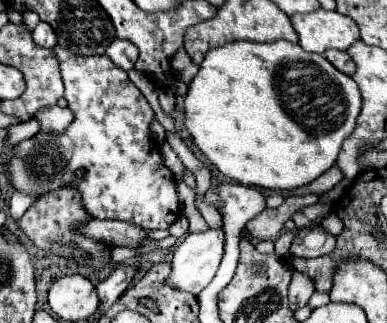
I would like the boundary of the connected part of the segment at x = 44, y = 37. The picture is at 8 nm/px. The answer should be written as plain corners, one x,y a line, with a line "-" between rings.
47,22
37,24
37,28
33,30
33,40
37,46
43,46
43,48
53,48
57,44
57,36

